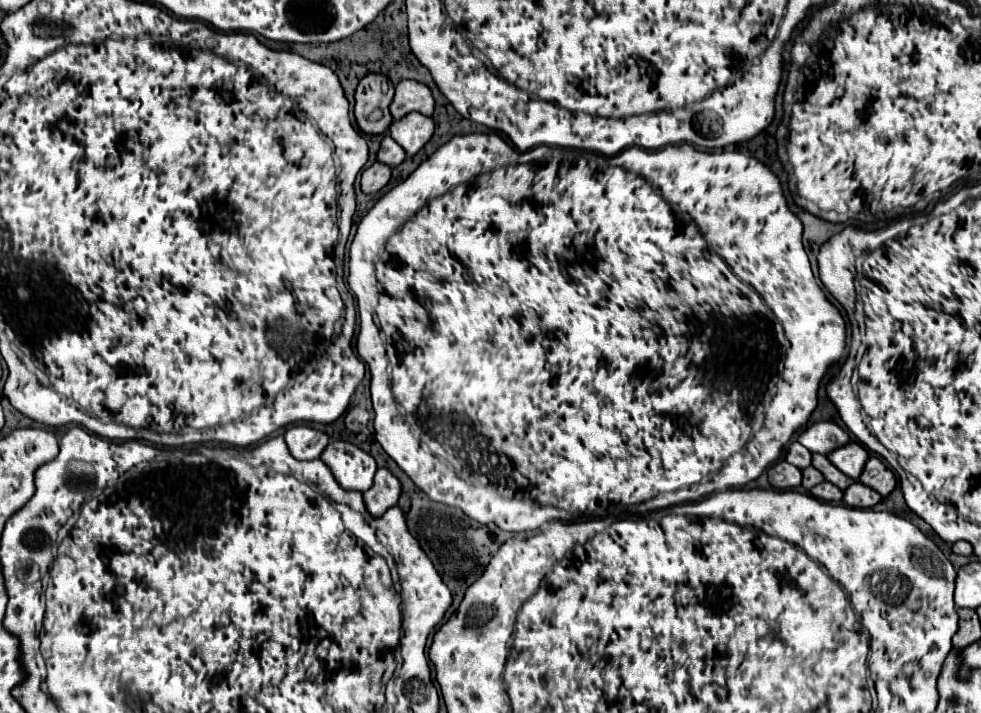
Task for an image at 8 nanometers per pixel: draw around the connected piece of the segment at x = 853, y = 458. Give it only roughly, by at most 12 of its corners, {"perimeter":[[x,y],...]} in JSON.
{"perimeter":[[850,441],[828,459],[848,477],[858,479],[868,451]]}

